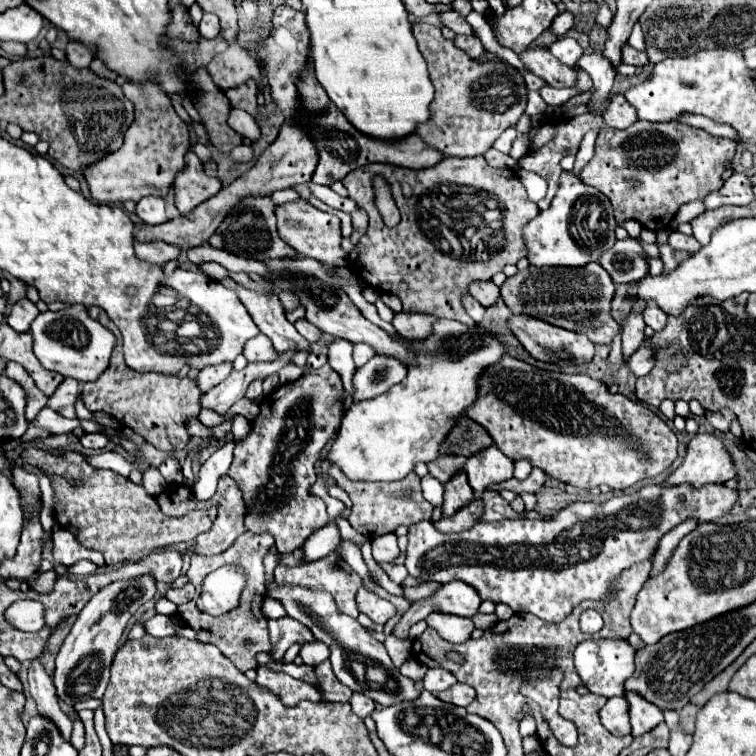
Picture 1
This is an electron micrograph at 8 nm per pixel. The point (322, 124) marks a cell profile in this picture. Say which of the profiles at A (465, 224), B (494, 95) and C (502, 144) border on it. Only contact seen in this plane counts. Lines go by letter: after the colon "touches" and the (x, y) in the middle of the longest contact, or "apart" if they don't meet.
A: touches (394, 165)
B: touches (431, 145)
C: apart

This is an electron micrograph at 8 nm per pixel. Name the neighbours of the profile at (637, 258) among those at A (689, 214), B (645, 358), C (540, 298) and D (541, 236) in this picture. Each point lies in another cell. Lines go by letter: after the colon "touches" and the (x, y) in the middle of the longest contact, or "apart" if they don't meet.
A: apart
B: apart
C: touches (607, 272)
D: touches (607, 250)

